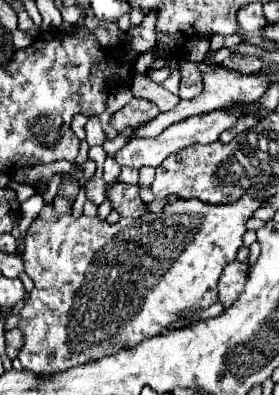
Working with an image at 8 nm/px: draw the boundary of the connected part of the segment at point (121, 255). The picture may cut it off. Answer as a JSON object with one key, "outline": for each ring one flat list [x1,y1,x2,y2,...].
{"outline":[[245,195,243,199,239,199,235,203,229,203,229,205,209,205,209,203,201,203,197,199,183,199,183,201,167,205,159,213,147,213,141,219,119,219,117,223,109,225,107,221,99,219,97,215,95,217,87,217,87,215,73,217,73,213,69,211,69,213,57,217,55,211,53,211,53,203,45,203,45,207,33,219,33,223,29,225,29,229,25,233,25,251,21,255,23,263,25,263,25,273,35,283,33,291,29,293,29,297,25,301,25,307,19,313,21,319,19,319,19,325,17,325,21,329,21,333,23,333,23,347,17,353,17,359,21,361,23,369,35,371,37,375,57,375,57,373,67,371,67,369,71,369,75,365,97,361,97,359,107,357,107,355,115,355,117,351,129,349,129,347,141,343,143,339,147,339,147,337,167,333,171,323,193,317,195,313,199,313,199,311,211,307,213,303,217,303,219,301,217,283,219,283,219,277,223,273,223,267,227,267,237,257,237,251,241,247,241,237,245,233,245,221,251,219,251,215,253,215,253,211,257,207,261,207,261,201,257,201,257,199,249,197,249,195]]}

